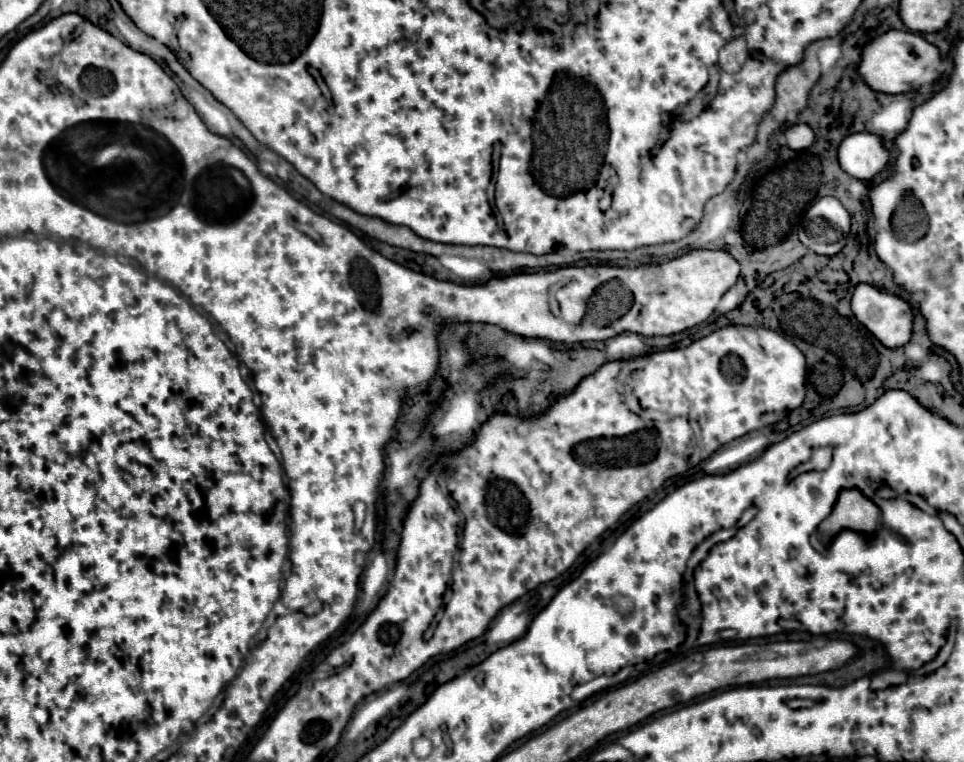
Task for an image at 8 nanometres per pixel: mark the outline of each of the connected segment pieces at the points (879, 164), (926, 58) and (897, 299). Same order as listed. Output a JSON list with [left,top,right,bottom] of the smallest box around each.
[[839,132,891,180],[859,30,941,94],[851,284,913,348]]

